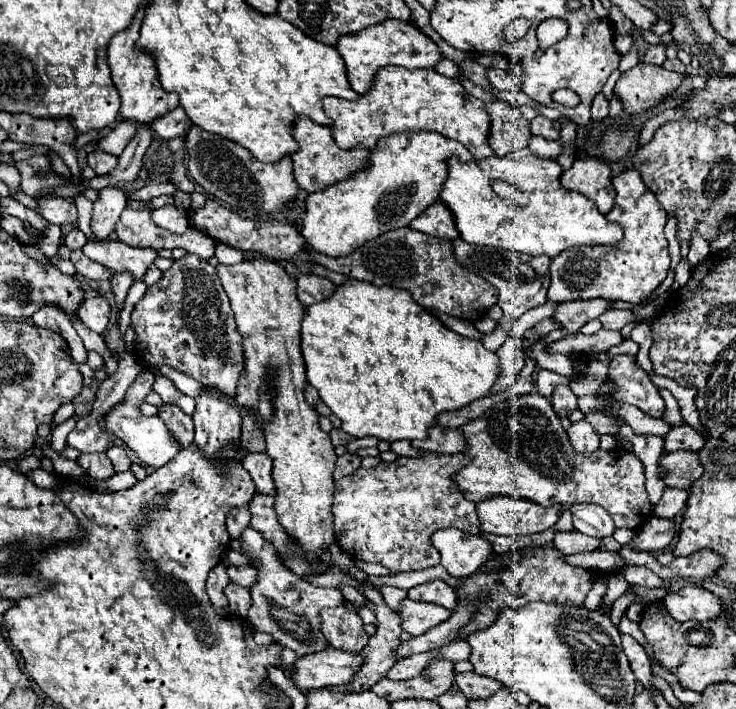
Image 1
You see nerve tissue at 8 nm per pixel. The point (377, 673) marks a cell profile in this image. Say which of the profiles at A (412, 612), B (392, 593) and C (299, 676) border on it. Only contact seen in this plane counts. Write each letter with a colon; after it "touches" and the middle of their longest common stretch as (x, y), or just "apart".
A: touches (401, 620)
B: touches (384, 601)
C: touches (354, 673)

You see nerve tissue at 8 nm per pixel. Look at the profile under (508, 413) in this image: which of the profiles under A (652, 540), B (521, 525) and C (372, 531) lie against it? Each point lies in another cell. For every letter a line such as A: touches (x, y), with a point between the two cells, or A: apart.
A: touches (645, 522)
B: touches (523, 498)
C: touches (456, 485)

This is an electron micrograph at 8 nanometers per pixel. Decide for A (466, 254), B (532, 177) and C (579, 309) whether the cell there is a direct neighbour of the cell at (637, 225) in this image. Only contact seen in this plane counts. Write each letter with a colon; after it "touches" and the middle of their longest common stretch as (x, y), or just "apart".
A: touches (549, 278)
B: touches (596, 244)
C: touches (588, 299)

